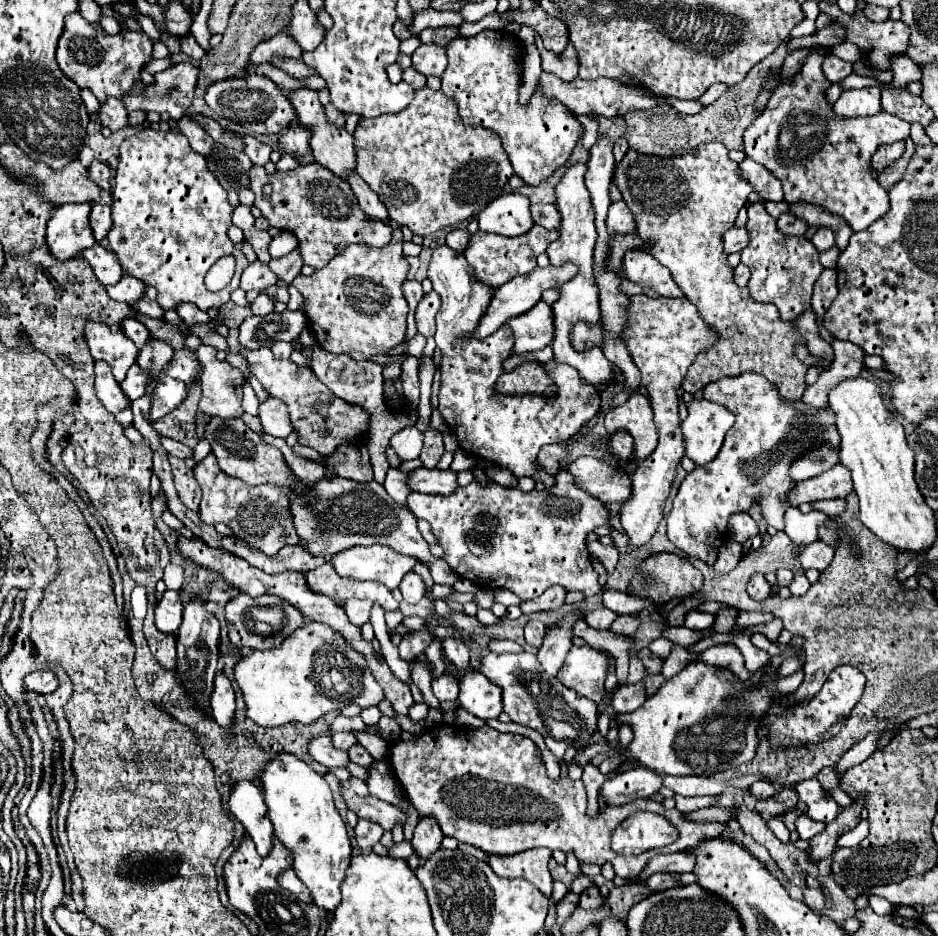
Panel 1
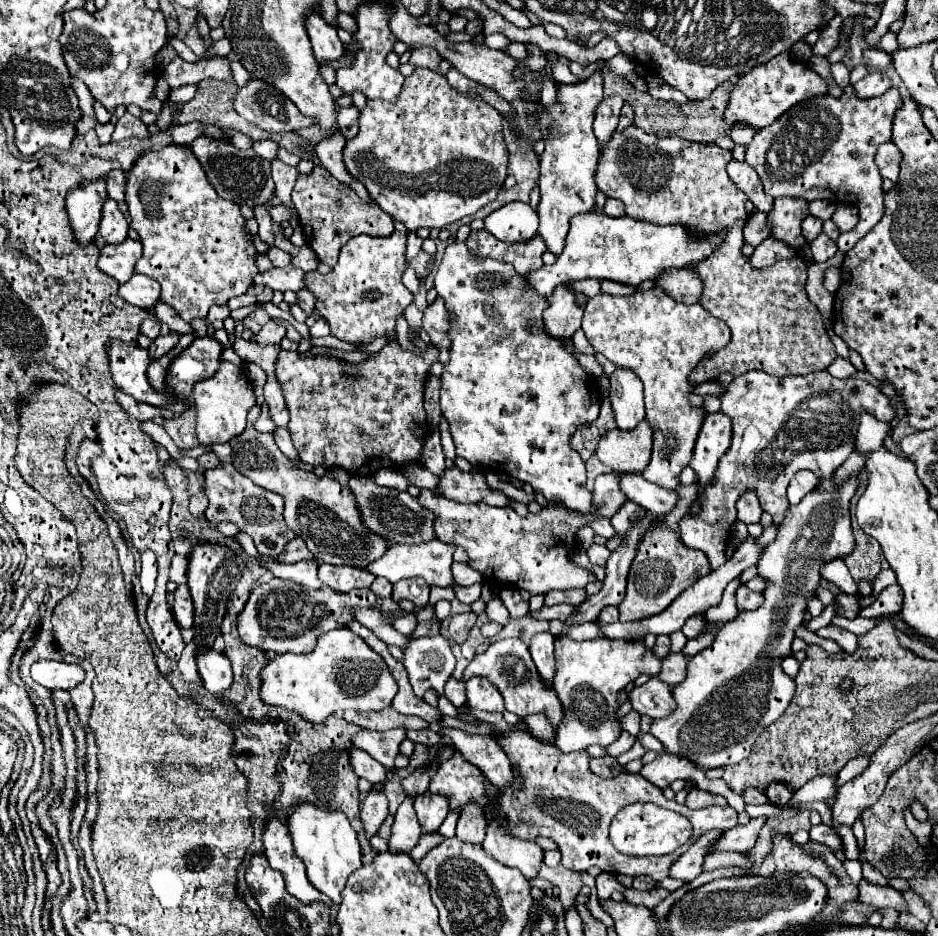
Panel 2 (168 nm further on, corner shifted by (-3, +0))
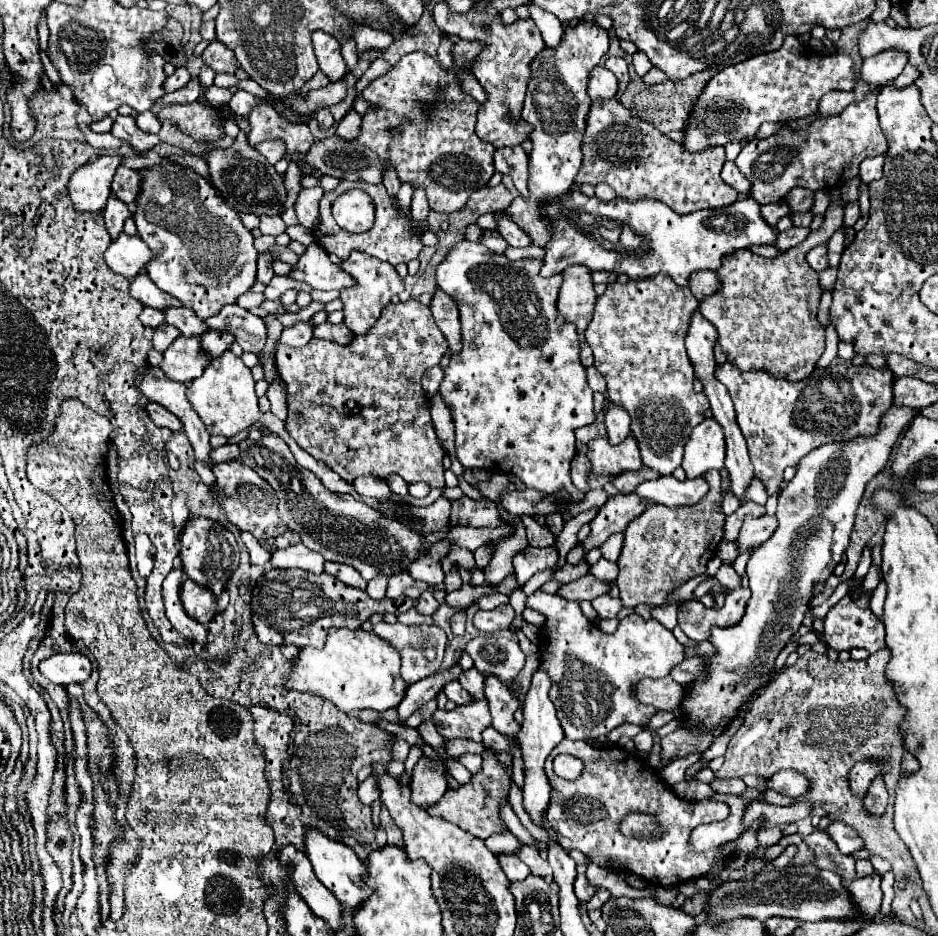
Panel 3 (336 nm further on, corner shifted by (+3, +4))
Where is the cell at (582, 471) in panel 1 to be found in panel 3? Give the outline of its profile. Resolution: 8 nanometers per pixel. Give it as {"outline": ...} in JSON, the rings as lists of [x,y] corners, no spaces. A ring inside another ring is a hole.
{"outline":[[[662,476],[650,482],[644,482],[636,488],[636,494],[644,500],[654,500],[662,506],[684,506],[696,504],[706,496],[708,484],[702,478],[696,480],[676,480],[674,476]]]}

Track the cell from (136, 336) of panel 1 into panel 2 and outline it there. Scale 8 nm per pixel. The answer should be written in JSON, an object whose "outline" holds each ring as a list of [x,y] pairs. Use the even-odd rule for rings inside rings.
{"outline":[[[144,320],[142,326],[140,326],[140,332],[144,336],[148,336],[150,340],[154,340],[160,334],[160,328],[162,328],[162,324],[158,320]]]}

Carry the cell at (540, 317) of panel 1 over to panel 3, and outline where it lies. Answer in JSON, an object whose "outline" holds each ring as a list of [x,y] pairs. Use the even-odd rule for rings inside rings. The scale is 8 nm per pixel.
{"outline":[[[570,266],[570,270],[564,270],[556,308],[564,322],[574,324],[578,328],[578,334],[586,330],[592,318],[594,302],[596,292],[590,272],[584,266]]]}

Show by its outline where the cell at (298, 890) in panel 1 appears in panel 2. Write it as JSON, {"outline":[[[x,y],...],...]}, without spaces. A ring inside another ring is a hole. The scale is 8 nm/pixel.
{"outline":[[[270,818],[266,822],[266,828],[264,828],[264,854],[266,854],[268,862],[270,862],[270,866],[284,874],[286,890],[292,896],[296,896],[302,904],[324,902],[324,904],[332,906],[332,900],[328,896],[320,894],[308,882],[306,866],[294,852],[288,828],[286,828],[286,824],[282,824],[276,818]]]}

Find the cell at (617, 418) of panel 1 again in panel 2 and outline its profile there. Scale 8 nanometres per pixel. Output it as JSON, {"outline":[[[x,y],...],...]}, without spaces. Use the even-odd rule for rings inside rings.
{"outline":[[[640,422],[636,430],[622,432],[622,430],[610,430],[602,436],[596,456],[602,464],[610,466],[614,472],[632,472],[640,474],[648,462],[652,452],[652,428],[648,422]]]}

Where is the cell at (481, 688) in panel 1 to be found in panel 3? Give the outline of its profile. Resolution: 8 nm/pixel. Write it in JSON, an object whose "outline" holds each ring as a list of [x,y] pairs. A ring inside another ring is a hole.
{"outline":[[[476,668],[464,670],[464,672],[460,674],[458,682],[470,692],[472,700],[482,700],[482,698],[486,698],[486,696],[484,696],[484,676],[482,676]]]}

